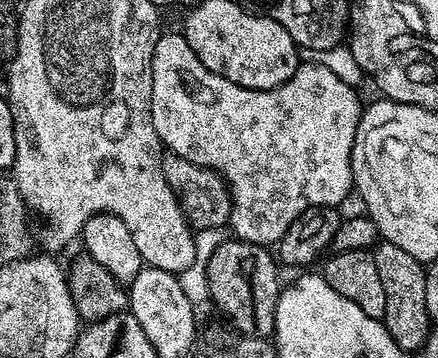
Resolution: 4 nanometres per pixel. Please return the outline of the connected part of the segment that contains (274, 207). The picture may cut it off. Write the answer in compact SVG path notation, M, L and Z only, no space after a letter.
M176 31L176 33L161 32L152 56L152 118L161 142L171 152L186 158L187 161L192 161L196 165L211 169L223 176L224 180L228 182L228 188L232 191L233 206L230 229L236 232L233 234L239 240L251 246L275 246L287 234L291 225L299 222L302 215L307 214L313 207L339 206L339 201L346 200L348 192L350 194L353 192L352 148L362 112L362 104L360 105L358 94L360 93L355 88L348 86L342 79L338 79L334 71L323 63L317 63L317 65L300 64L296 68L296 74L289 81L273 89L247 89L231 81L223 72L207 69L202 63L202 59L198 59L198 55L190 47L188 40L184 38L183 32L180 31Z

